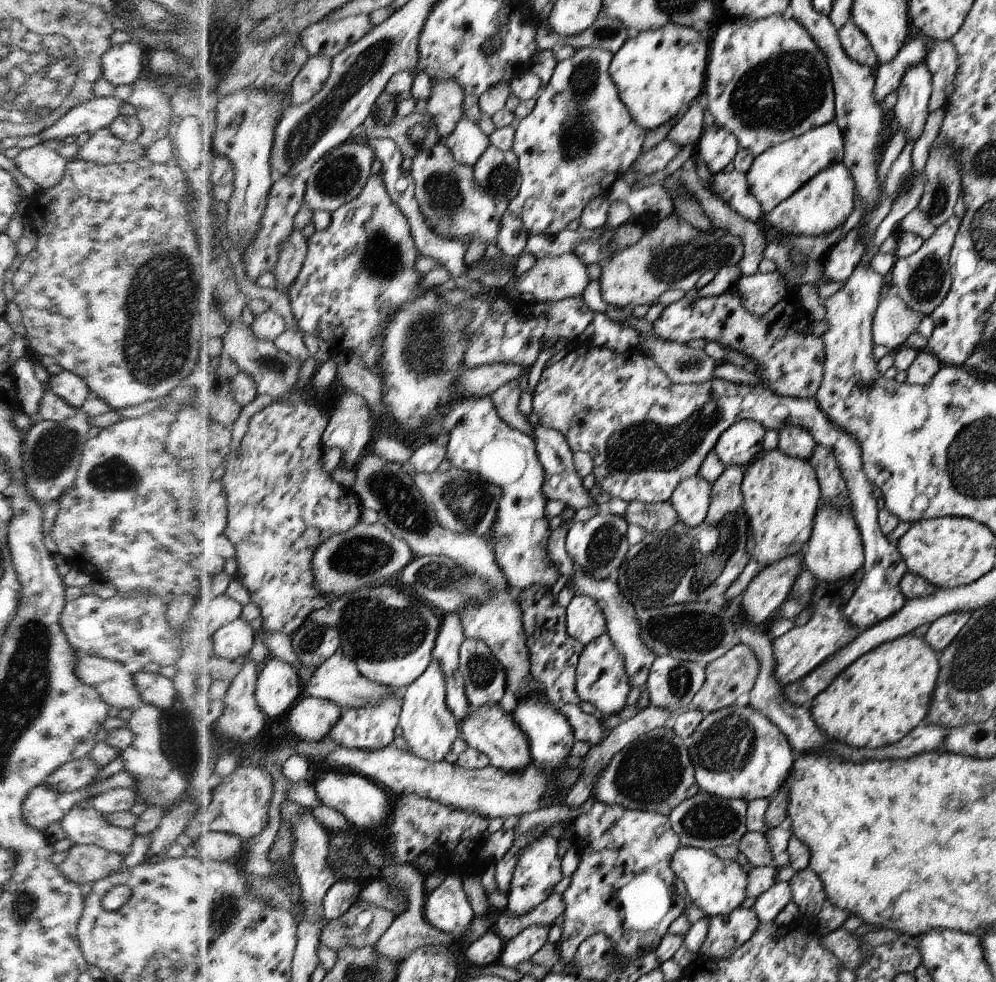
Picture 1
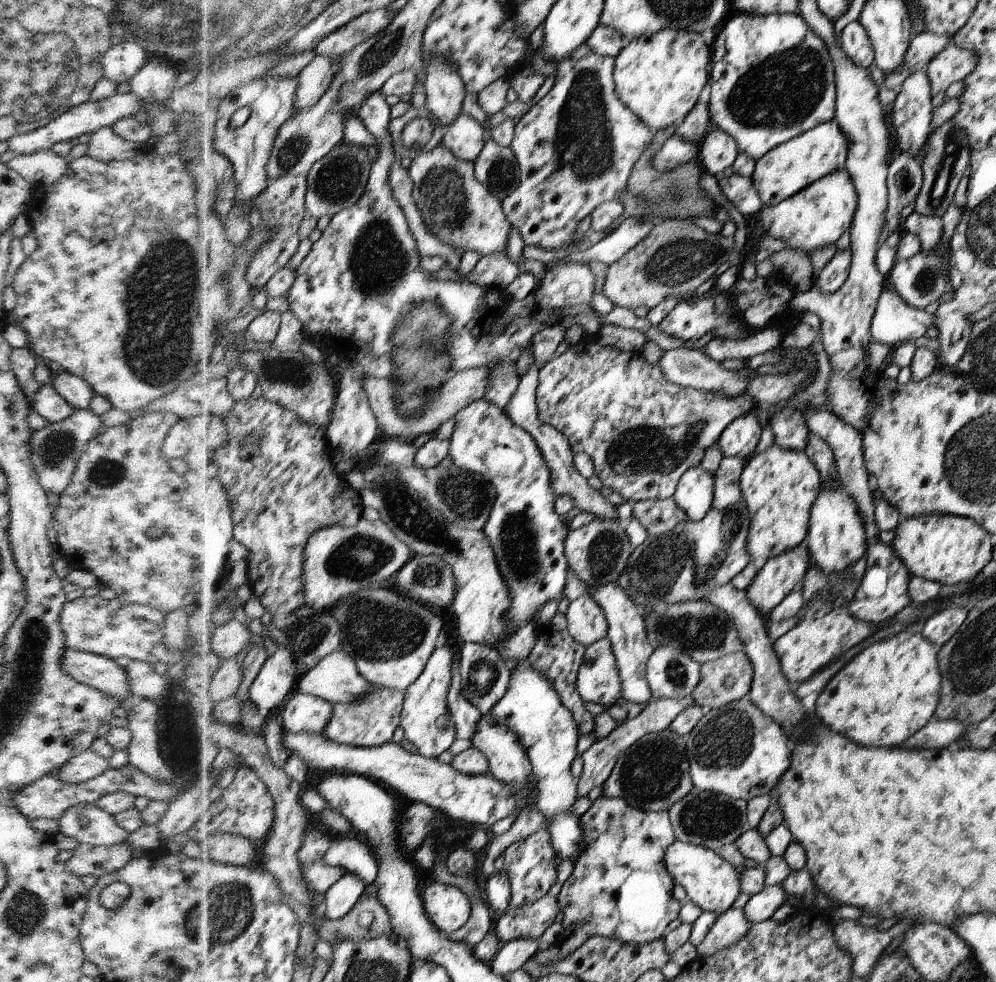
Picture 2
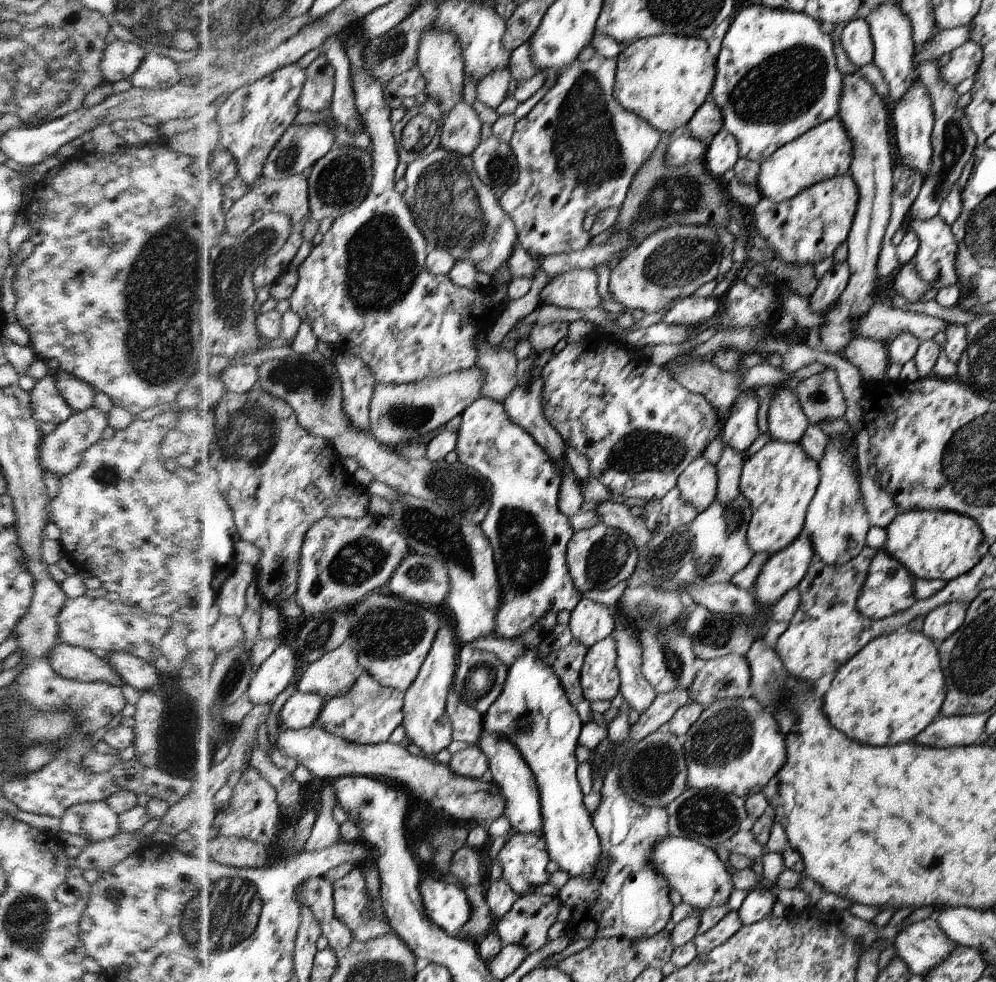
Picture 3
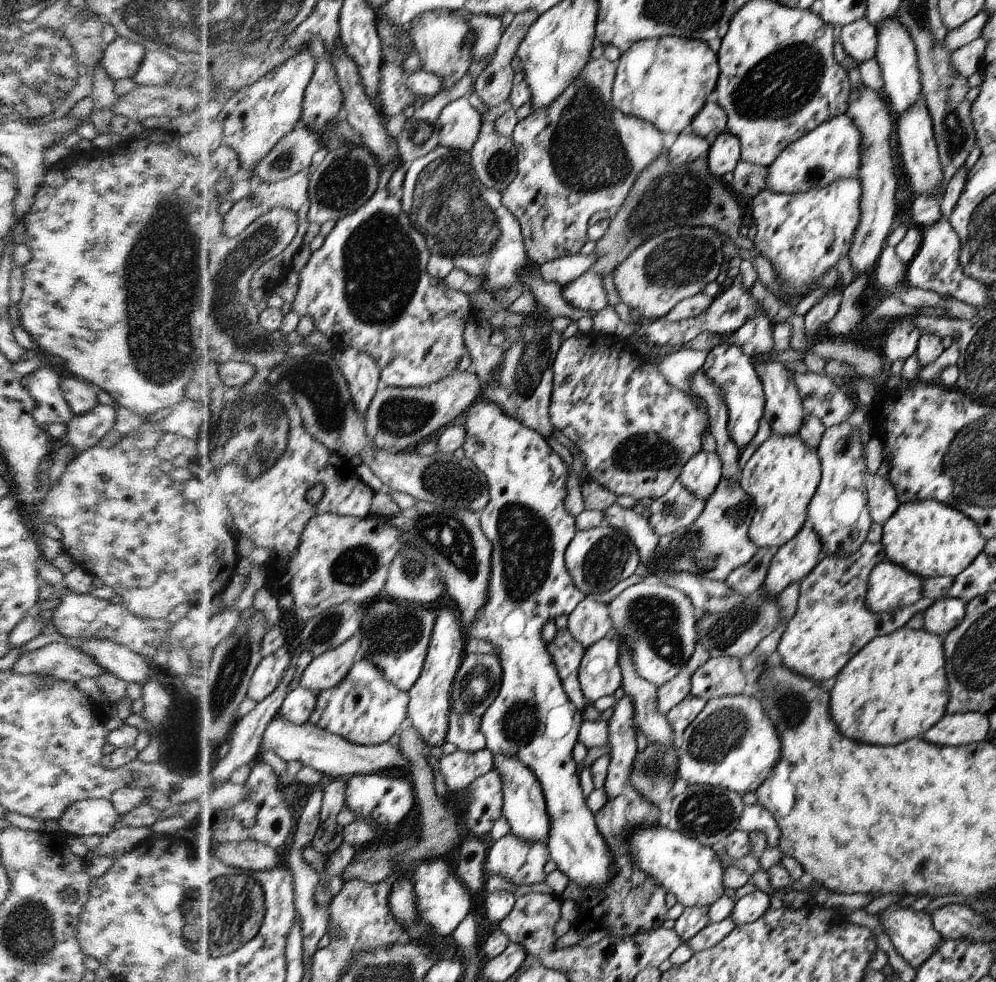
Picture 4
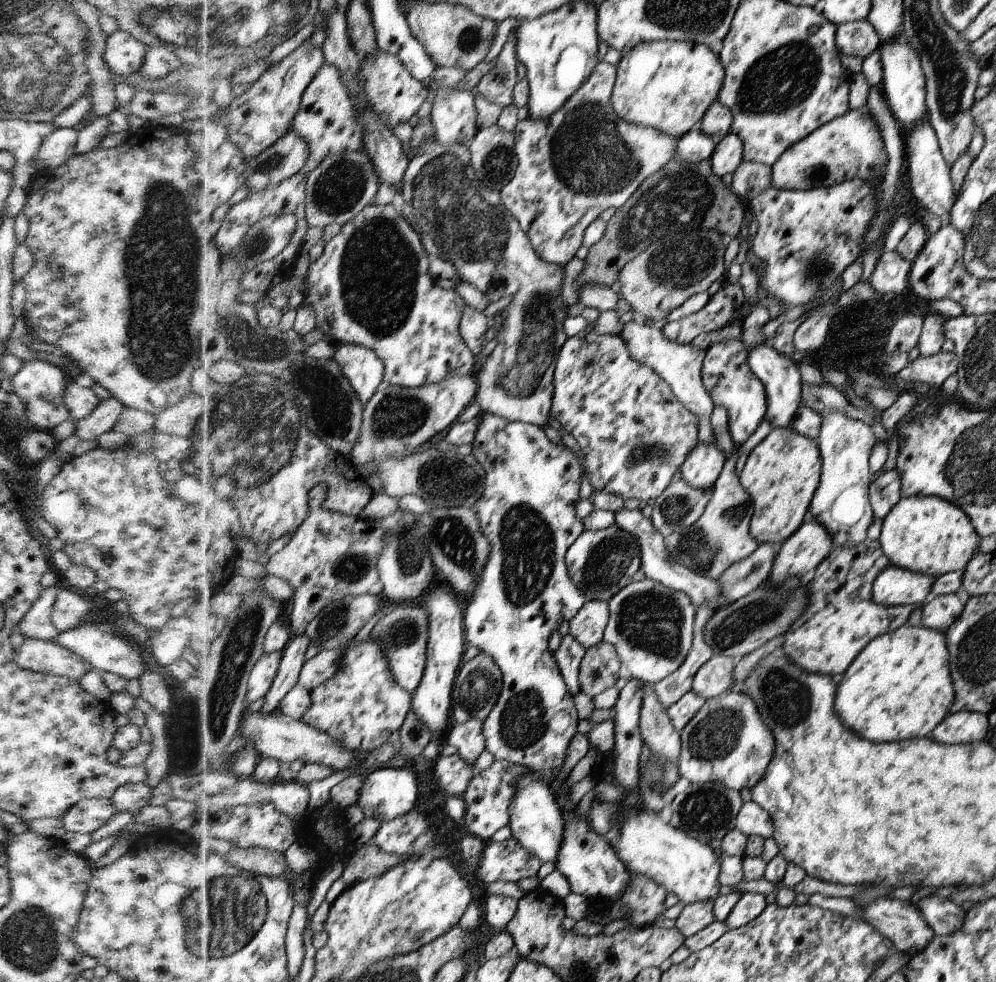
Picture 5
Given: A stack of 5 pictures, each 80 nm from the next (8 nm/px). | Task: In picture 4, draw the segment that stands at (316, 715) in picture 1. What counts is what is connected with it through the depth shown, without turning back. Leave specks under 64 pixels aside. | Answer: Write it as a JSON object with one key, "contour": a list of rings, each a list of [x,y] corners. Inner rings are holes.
{"contour":[[[301,684],[288,695],[283,704],[281,715],[299,725],[309,722],[317,709],[319,695]]]}

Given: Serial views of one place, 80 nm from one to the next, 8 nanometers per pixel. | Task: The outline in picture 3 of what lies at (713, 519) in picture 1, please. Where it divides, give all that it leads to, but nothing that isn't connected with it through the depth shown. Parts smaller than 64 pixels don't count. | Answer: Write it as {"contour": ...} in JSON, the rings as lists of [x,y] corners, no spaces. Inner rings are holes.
{"contour":[[[724,446],[720,460],[715,464],[718,475],[715,498],[722,504],[728,504],[741,494],[739,480],[746,455]]]}

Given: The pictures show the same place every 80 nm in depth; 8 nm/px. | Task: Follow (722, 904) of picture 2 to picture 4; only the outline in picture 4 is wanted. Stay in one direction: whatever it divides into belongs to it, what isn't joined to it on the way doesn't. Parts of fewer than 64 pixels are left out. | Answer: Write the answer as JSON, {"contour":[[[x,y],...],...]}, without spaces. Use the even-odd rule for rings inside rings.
{"contour":[[[660,825],[644,826],[627,838],[639,870],[651,874],[667,893],[675,894],[677,902],[682,906],[709,907],[724,896],[725,870],[712,847],[704,845],[691,836]]]}

